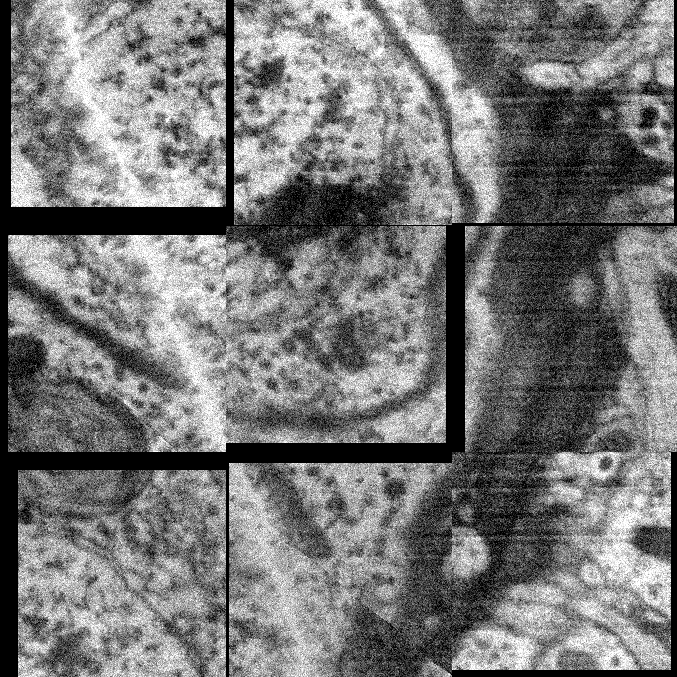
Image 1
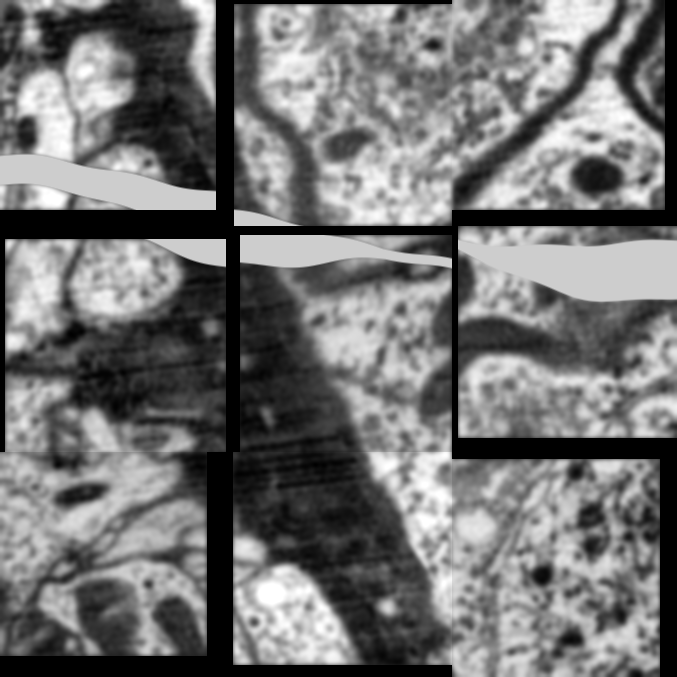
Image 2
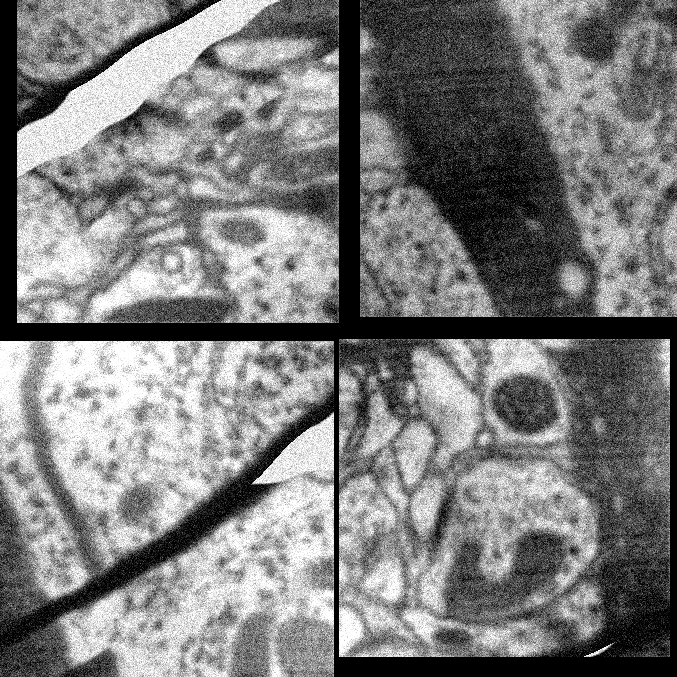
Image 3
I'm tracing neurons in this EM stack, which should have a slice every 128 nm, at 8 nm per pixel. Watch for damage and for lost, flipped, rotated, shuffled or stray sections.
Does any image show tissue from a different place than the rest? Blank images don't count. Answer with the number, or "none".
none

